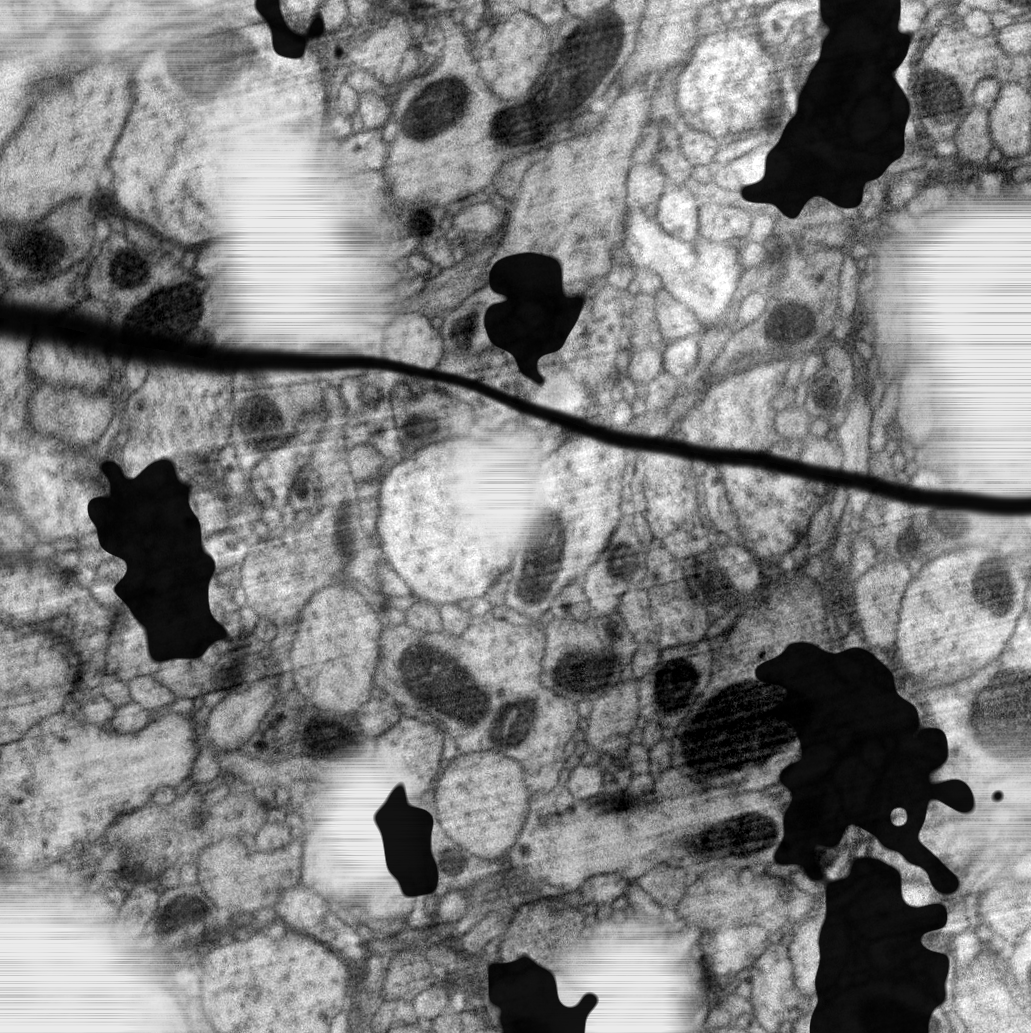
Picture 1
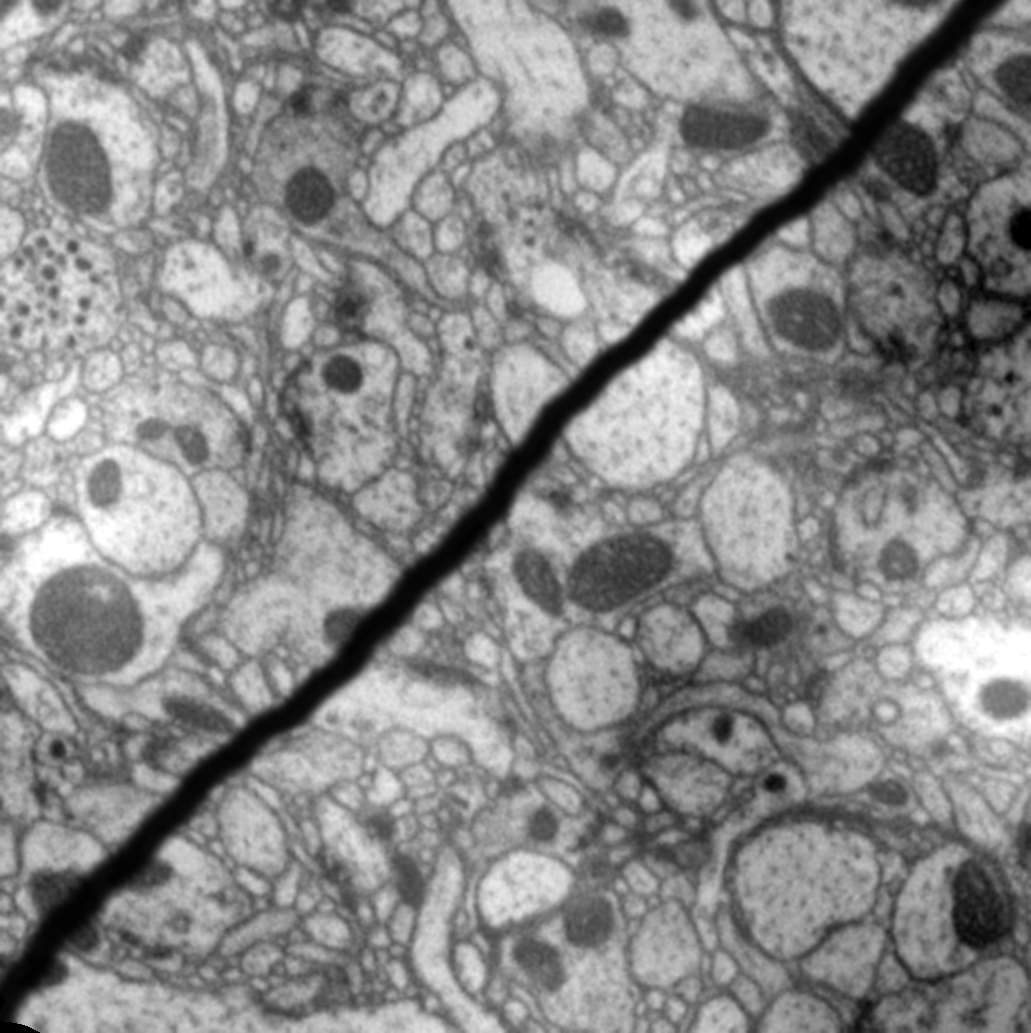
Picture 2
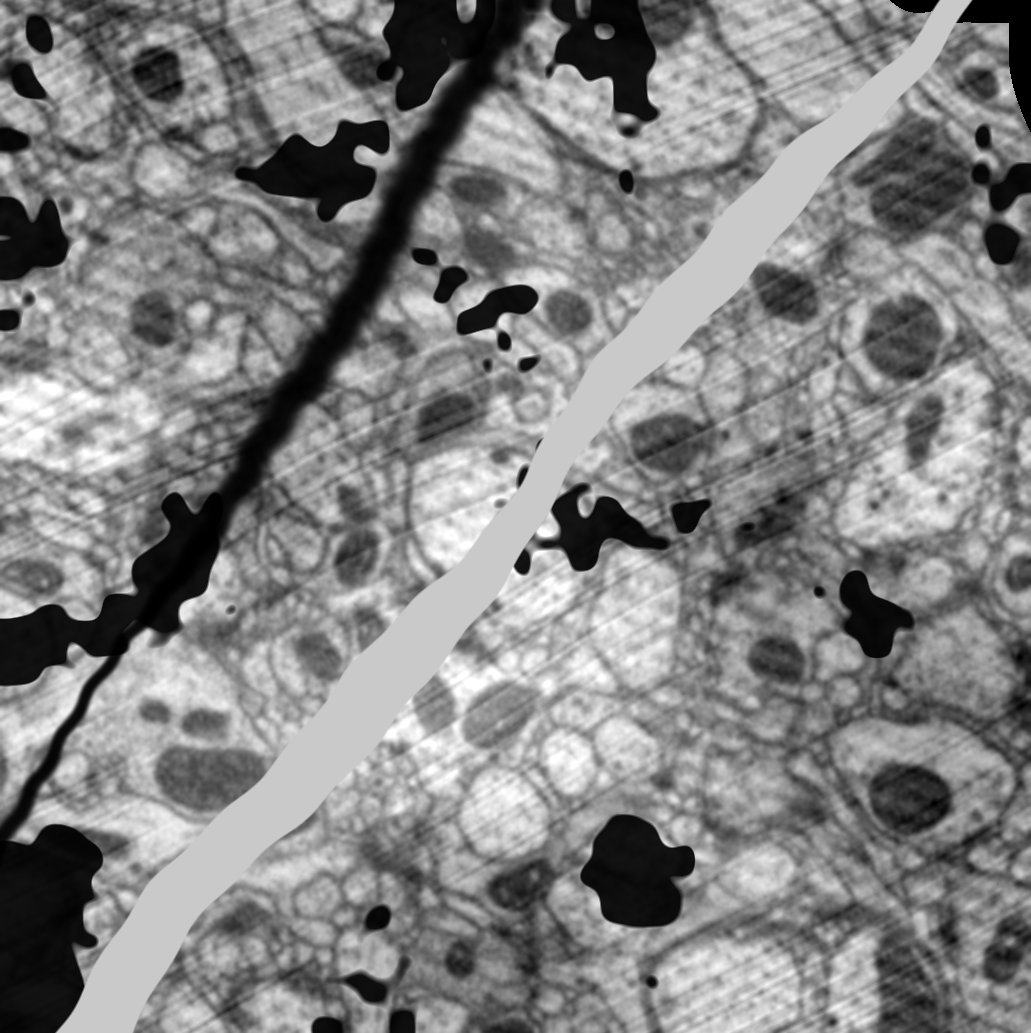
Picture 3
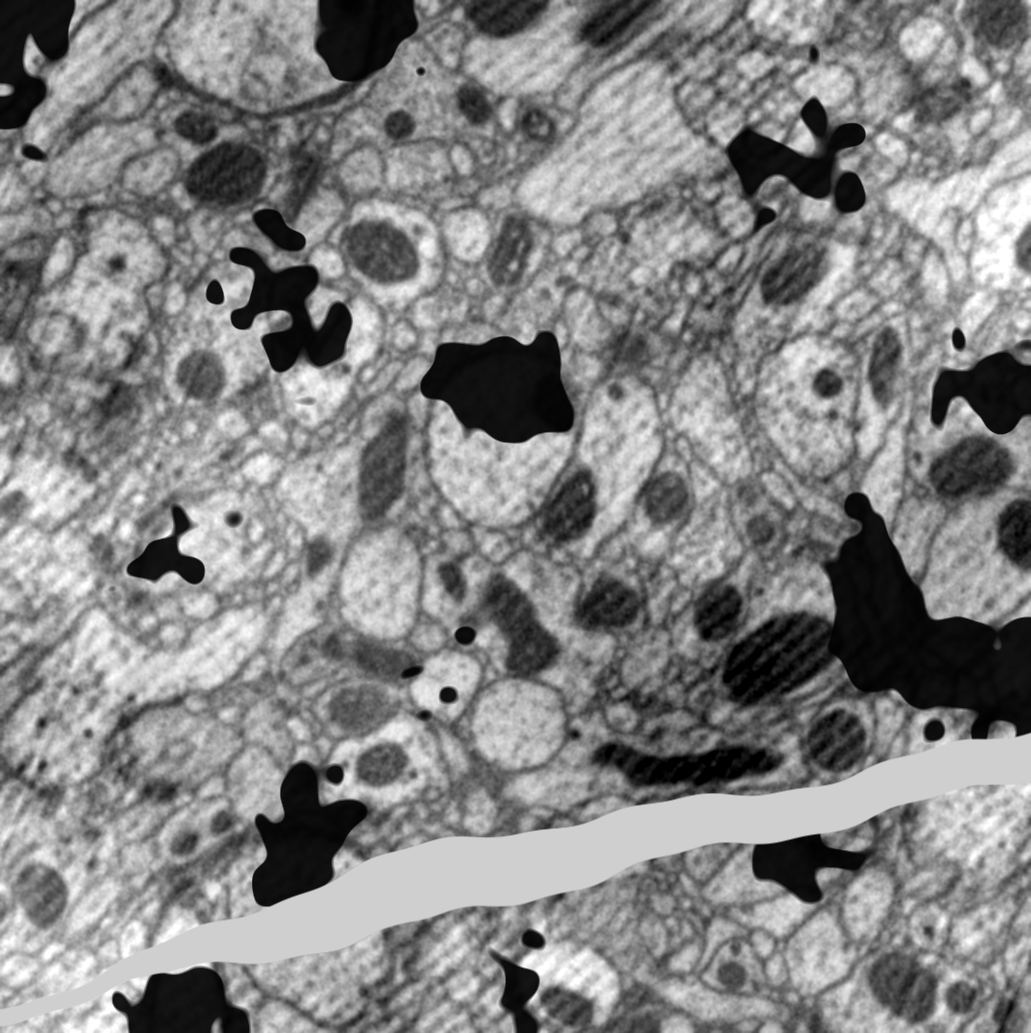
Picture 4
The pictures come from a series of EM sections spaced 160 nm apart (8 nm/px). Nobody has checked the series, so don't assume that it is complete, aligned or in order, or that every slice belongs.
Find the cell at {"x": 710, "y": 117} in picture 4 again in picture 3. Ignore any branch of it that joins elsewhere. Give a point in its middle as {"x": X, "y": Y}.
{"x": 246, "y": 237}

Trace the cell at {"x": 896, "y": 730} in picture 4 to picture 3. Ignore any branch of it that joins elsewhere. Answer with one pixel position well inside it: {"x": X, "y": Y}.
{"x": 71, "y": 774}

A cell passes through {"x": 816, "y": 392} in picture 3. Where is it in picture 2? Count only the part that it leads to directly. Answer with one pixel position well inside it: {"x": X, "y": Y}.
{"x": 950, "y": 243}

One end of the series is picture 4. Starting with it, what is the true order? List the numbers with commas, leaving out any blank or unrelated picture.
4, 1, 2, 3

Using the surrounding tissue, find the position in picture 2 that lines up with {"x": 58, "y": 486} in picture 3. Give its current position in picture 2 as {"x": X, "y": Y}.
{"x": 211, "y": 346}

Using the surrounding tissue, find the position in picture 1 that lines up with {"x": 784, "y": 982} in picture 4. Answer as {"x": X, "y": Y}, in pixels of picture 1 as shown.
{"x": 751, "y": 1012}

